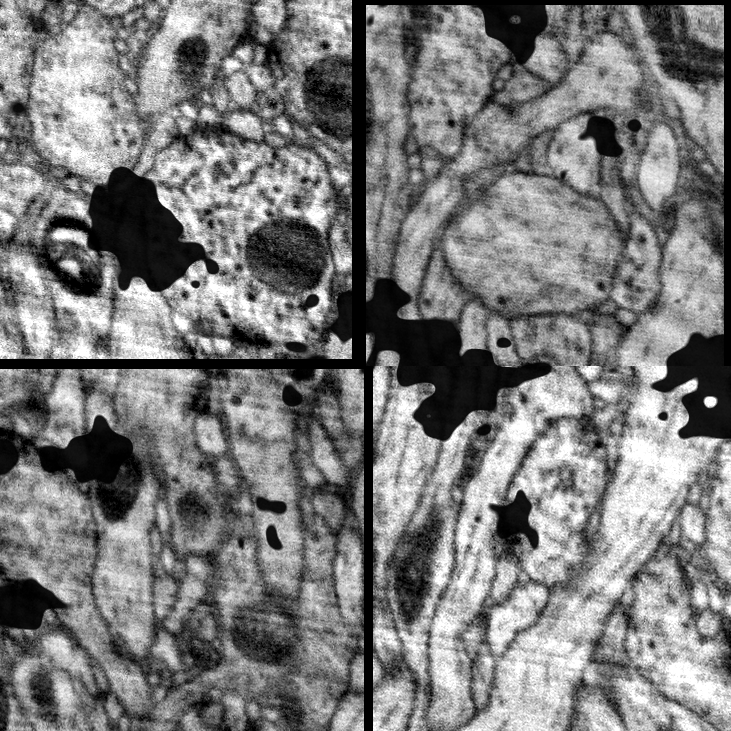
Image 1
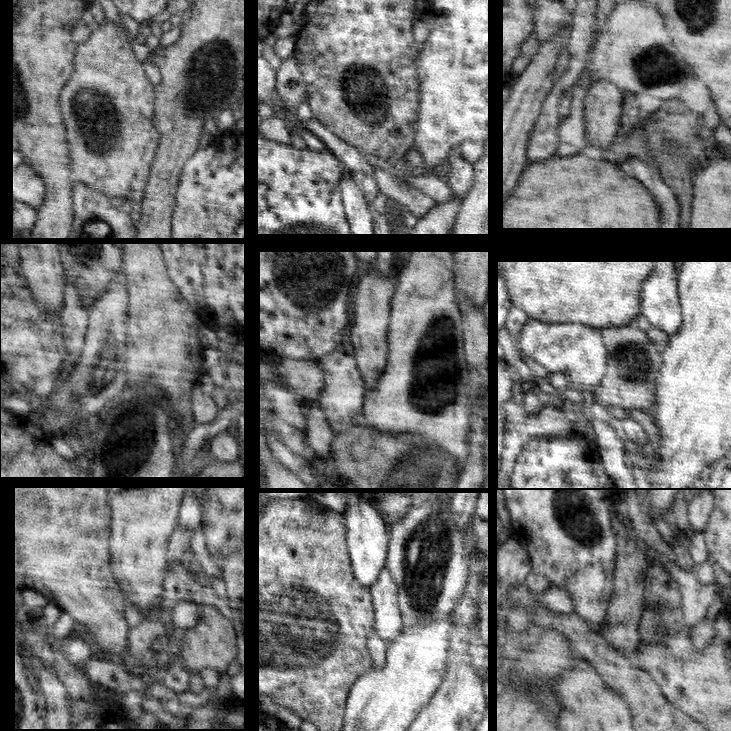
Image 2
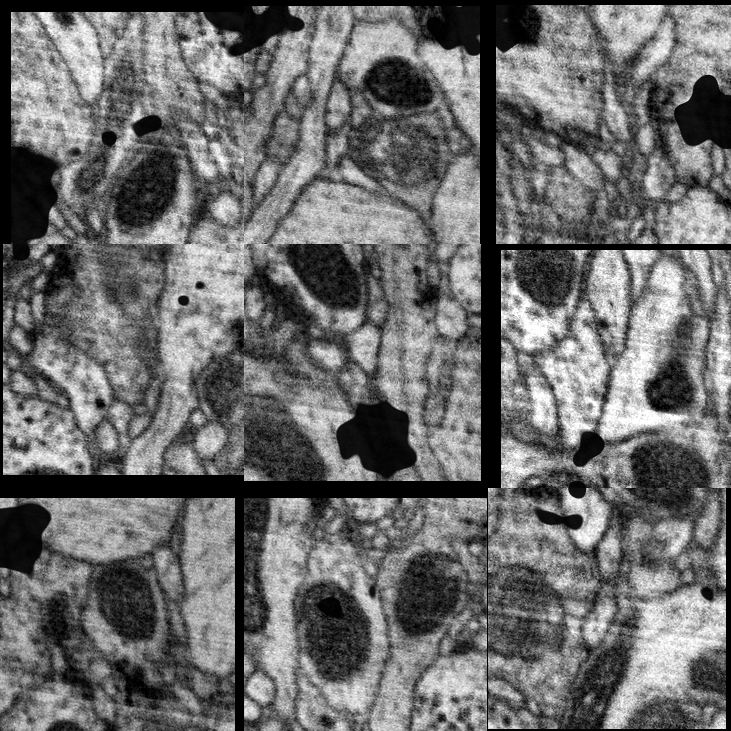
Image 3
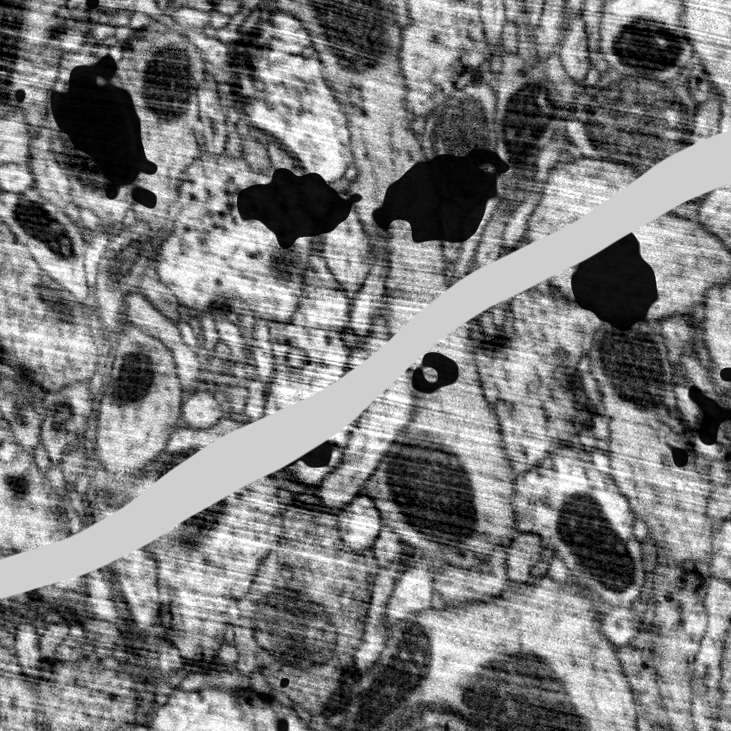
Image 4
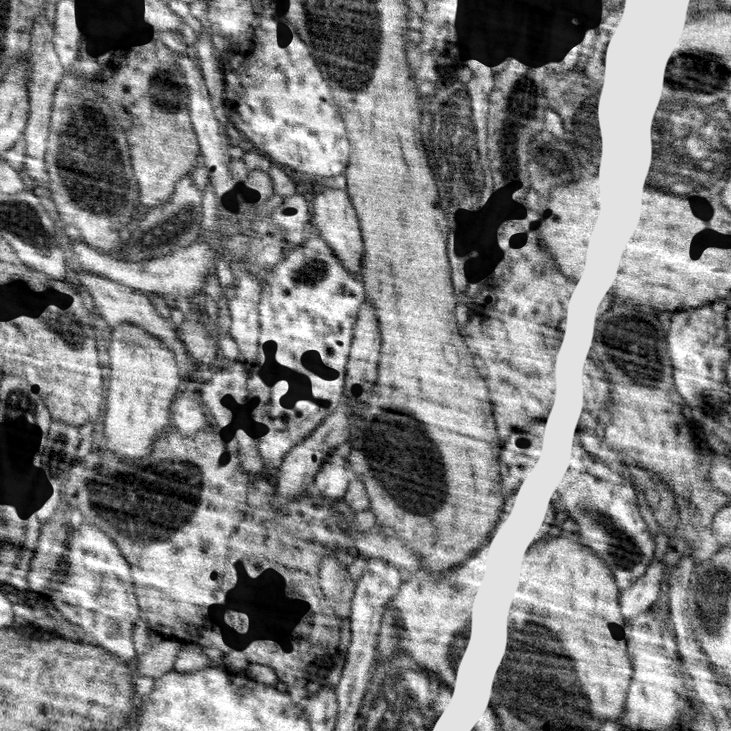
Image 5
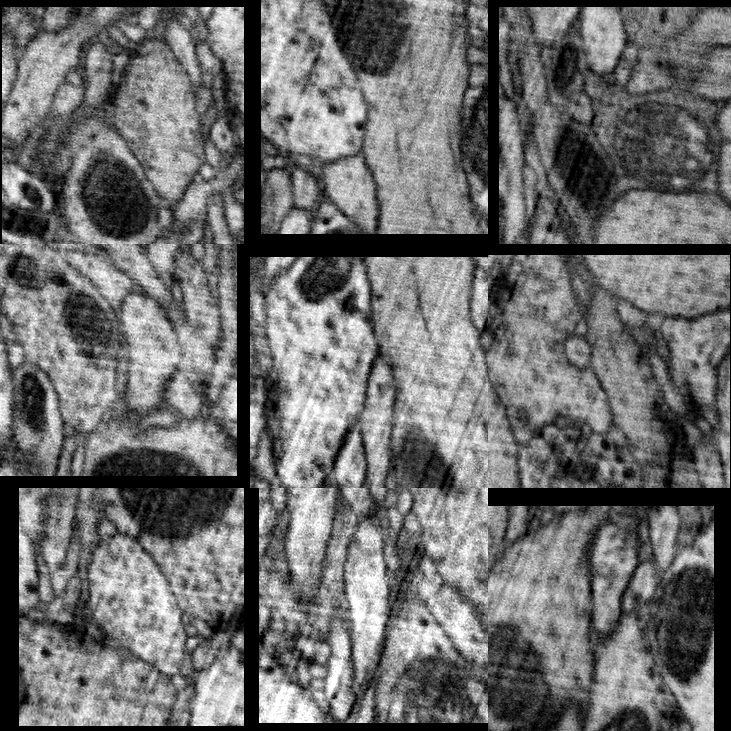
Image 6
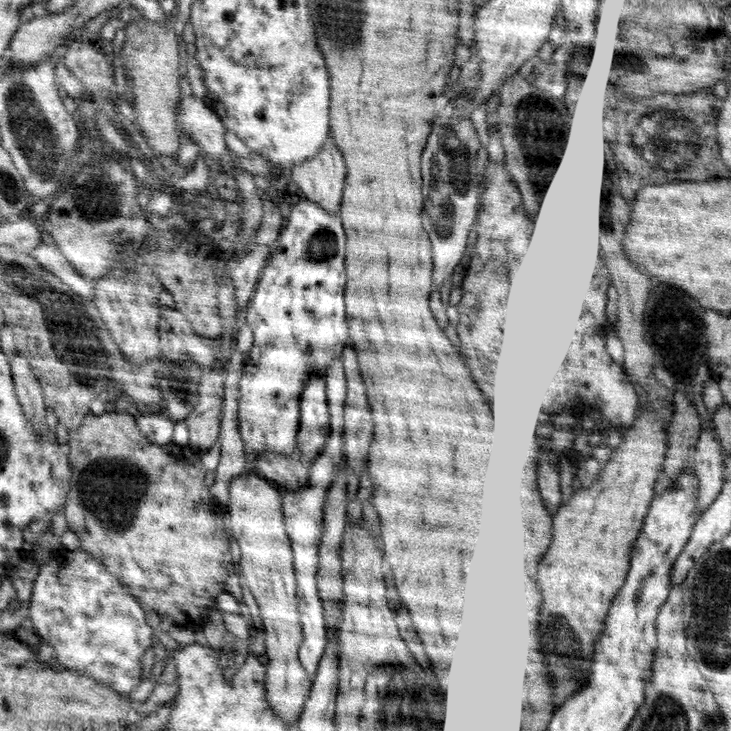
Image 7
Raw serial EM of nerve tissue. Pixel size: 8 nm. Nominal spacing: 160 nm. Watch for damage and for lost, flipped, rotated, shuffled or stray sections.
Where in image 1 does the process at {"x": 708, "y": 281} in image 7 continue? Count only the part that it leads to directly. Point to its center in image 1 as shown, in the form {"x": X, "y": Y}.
{"x": 532, "y": 245}

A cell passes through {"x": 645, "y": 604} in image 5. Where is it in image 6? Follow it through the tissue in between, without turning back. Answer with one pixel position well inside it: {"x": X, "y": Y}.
{"x": 645, "y": 582}

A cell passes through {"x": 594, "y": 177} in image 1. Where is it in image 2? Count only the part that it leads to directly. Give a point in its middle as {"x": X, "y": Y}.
{"x": 604, "y": 103}

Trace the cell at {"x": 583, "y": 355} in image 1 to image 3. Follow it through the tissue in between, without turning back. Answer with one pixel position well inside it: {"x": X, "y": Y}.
{"x": 17, "y": 660}

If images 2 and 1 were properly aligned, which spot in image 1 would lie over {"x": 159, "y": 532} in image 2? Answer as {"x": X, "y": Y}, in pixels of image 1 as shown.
{"x": 143, "y": 537}

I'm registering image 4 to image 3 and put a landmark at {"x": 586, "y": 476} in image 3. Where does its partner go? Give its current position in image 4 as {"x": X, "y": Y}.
{"x": 342, "y": 494}

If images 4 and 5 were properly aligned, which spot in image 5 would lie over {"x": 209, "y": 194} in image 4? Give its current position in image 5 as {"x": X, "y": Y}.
{"x": 208, "y": 201}

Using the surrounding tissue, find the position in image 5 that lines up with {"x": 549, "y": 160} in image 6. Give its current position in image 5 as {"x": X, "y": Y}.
{"x": 518, "y": 148}

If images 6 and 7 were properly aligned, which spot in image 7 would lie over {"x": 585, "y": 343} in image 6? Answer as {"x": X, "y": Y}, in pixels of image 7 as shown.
{"x": 612, "y": 336}

